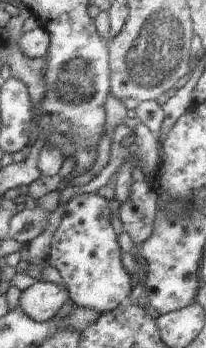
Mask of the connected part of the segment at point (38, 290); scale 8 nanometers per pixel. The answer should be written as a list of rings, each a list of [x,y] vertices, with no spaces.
[[[45,280],[35,281],[29,289],[21,293],[20,308],[33,321],[43,323],[57,316],[65,303],[71,299],[67,286]]]

